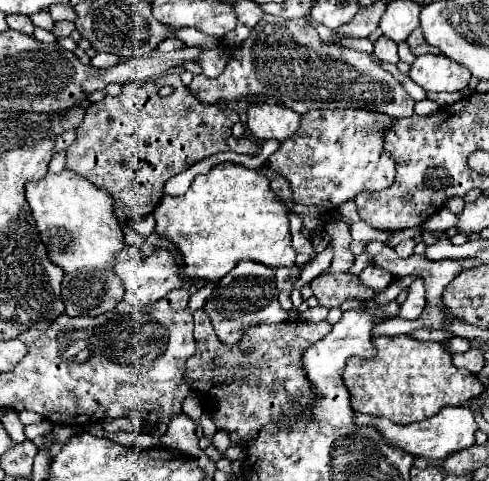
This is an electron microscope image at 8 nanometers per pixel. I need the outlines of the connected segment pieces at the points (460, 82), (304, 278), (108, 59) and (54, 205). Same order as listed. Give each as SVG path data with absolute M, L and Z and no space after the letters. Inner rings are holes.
M422 54L414 60L410 78L424 90L458 92L468 86L470 70L452 62L444 54Z
M328 246L322 254L316 254L316 256L312 256L312 260L304 266L304 272L300 274L299 280L294 284L294 288L297 290L301 290L303 286L306 286L314 276L318 276L318 274L322 274L328 266L330 266L330 262L332 262L332 254L334 254L334 248L332 246Z
M98 52L98 54L92 58L92 66L94 66L94 68L100 68L100 70L112 68L112 66L116 66L118 62L120 62L120 58L114 56L114 54L108 54L108 52Z
M64 170L62 174L46 174L38 182L26 184L26 200L32 208L38 234L46 246L50 262L60 266L64 274L76 270L114 270L116 254L126 246L118 218L112 214L114 200L86 178Z

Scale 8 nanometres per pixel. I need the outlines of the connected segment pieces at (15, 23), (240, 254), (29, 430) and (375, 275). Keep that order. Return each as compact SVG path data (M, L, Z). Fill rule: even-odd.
M12 14L12 16L6 16L6 22L10 28L26 34L26 36L34 36L34 22L30 20L30 16L18 16L18 14Z
M218 164L212 168L208 174L200 174L194 178L190 184L188 192L174 198L174 196L164 196L156 210L152 212L156 218L156 232L160 236L170 238L182 252L182 262L184 262L184 276L198 280L220 280L226 276L240 260L254 260L262 262L270 268L292 268L296 252L290 246L290 228L288 228L288 210L286 206L270 192L268 180L258 174L256 170L244 168L240 164Z
M40 422L40 424L28 425L24 428L25 436L30 441L33 441L38 436L44 436L46 432L50 432L48 422Z
M370 264L370 266L366 266L366 268L360 272L360 280L362 280L366 286L372 286L376 292L380 292L380 290L384 290L384 288L394 280L394 276L392 276L390 272L386 272L386 270Z

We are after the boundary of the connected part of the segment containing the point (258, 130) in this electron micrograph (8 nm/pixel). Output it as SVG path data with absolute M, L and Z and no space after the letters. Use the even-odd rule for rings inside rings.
M258 104L248 108L248 130L258 140L278 140L284 142L296 134L300 116L278 104Z

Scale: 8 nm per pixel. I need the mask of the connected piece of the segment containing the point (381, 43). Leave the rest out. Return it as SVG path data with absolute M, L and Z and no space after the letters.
M380 36L376 42L374 42L374 54L378 60L382 62L388 62L388 64L398 64L398 52L396 52L396 44L390 42L390 38L386 36Z

